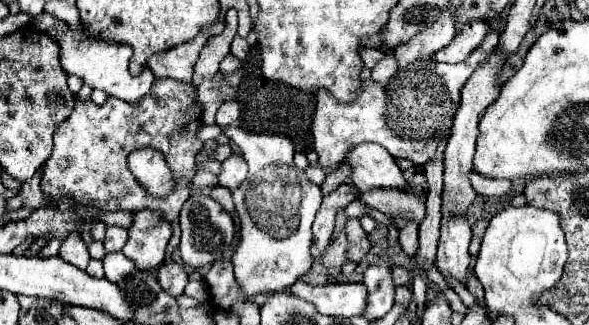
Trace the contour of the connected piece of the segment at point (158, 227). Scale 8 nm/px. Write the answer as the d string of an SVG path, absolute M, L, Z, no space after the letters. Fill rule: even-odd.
M143 209L135 213L135 223L129 227L129 239L123 253L137 265L137 269L151 271L165 261L169 239L171 225L159 213Z

